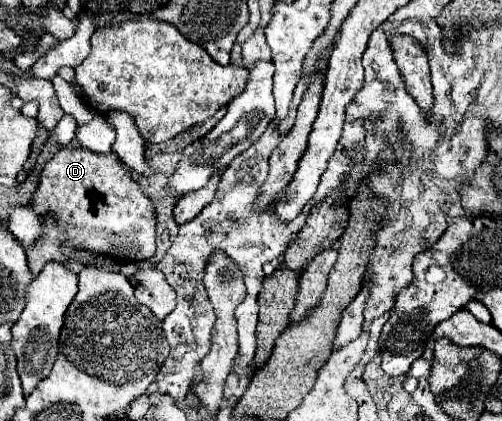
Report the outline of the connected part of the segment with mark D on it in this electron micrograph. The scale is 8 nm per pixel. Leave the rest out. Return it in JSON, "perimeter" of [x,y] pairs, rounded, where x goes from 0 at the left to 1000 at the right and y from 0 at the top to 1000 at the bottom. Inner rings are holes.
{"perimeter":[[[124,352],[88,394],[64,494],[72,508],[104,508],[131,542],[124,594],[175,589],[247,618],[291,618],[307,608],[311,504],[227,361],[187,366],[175,356]]]}

